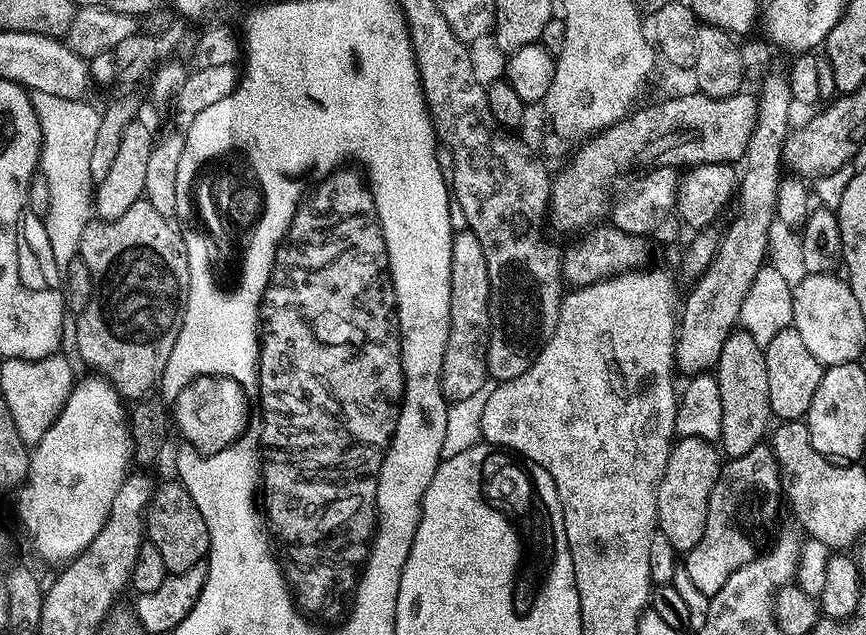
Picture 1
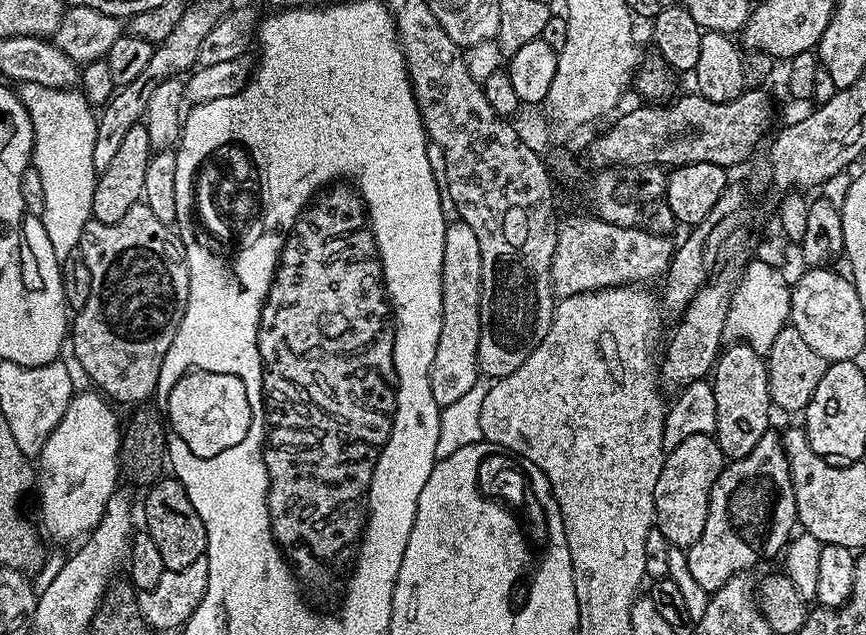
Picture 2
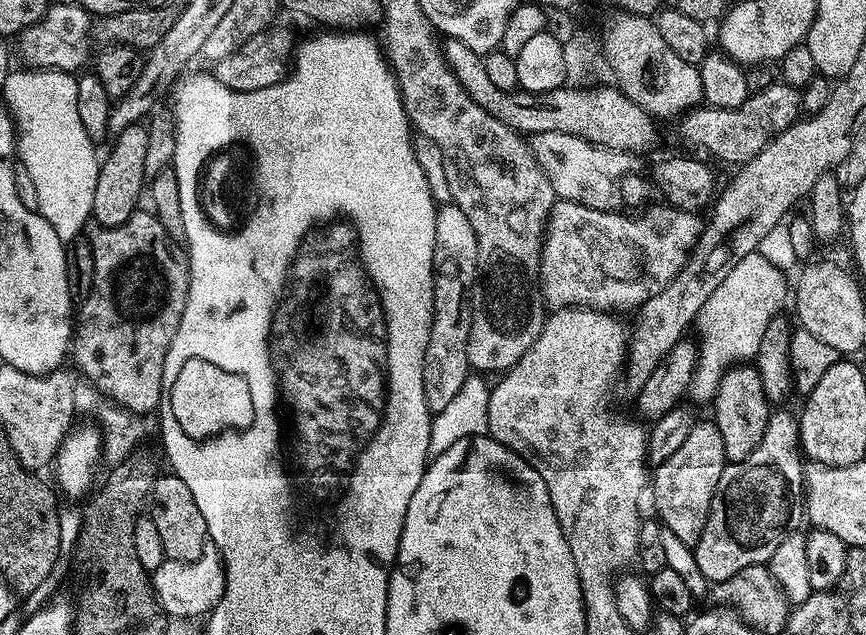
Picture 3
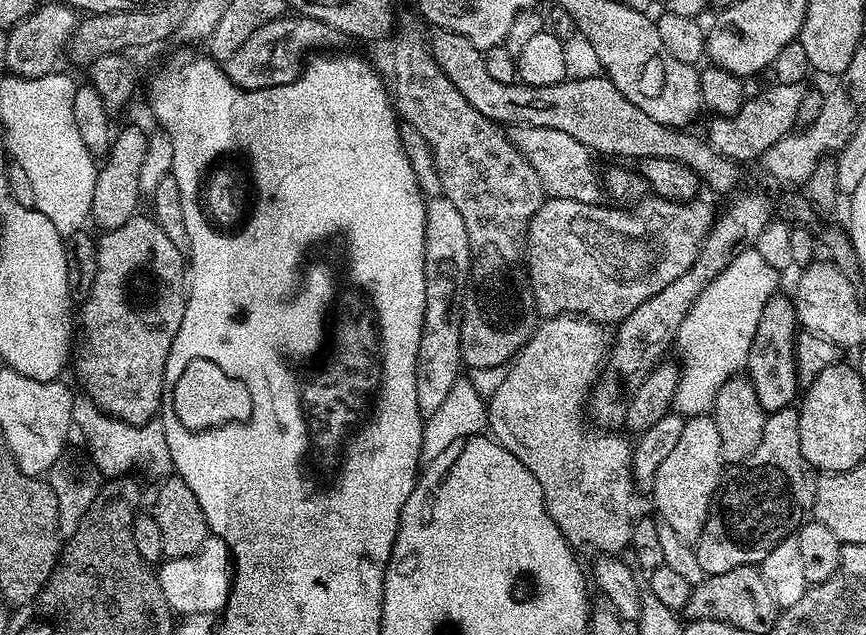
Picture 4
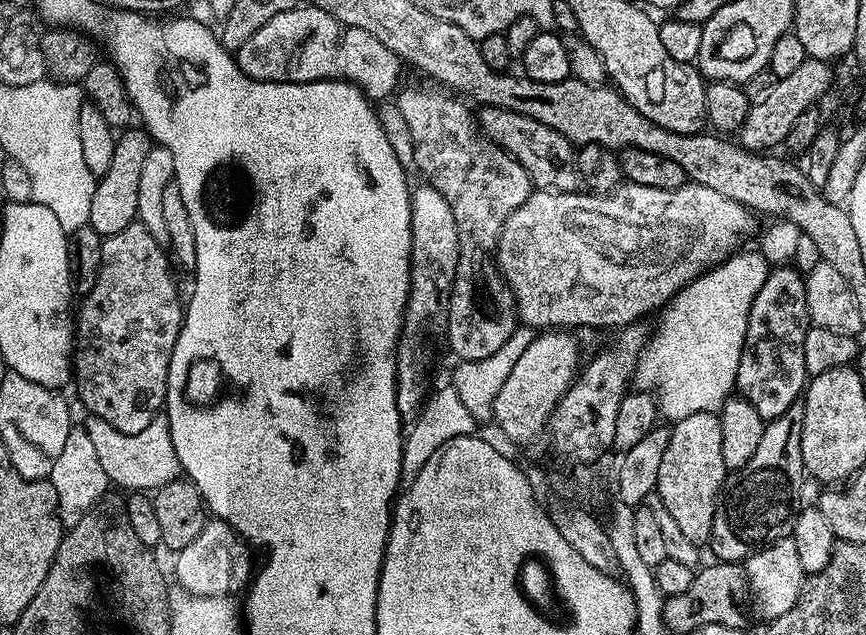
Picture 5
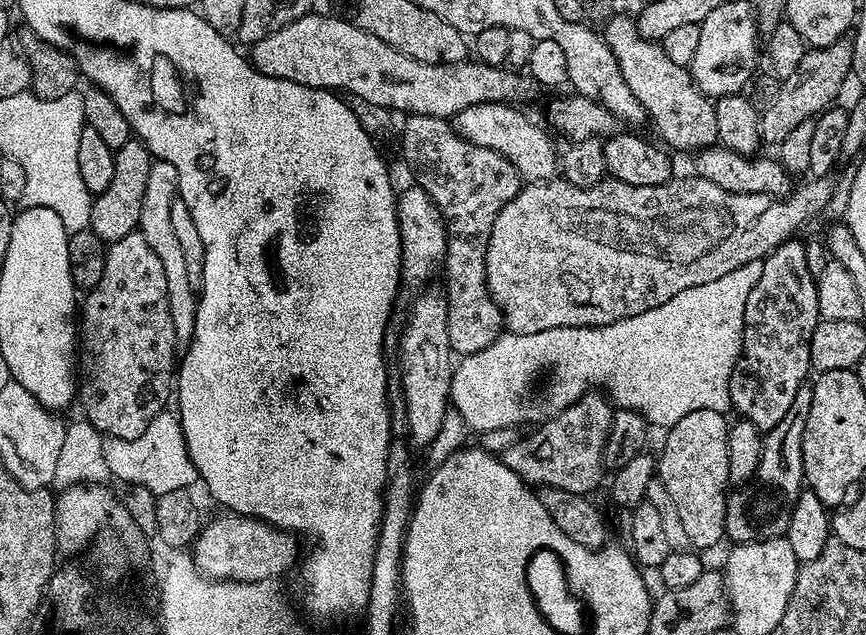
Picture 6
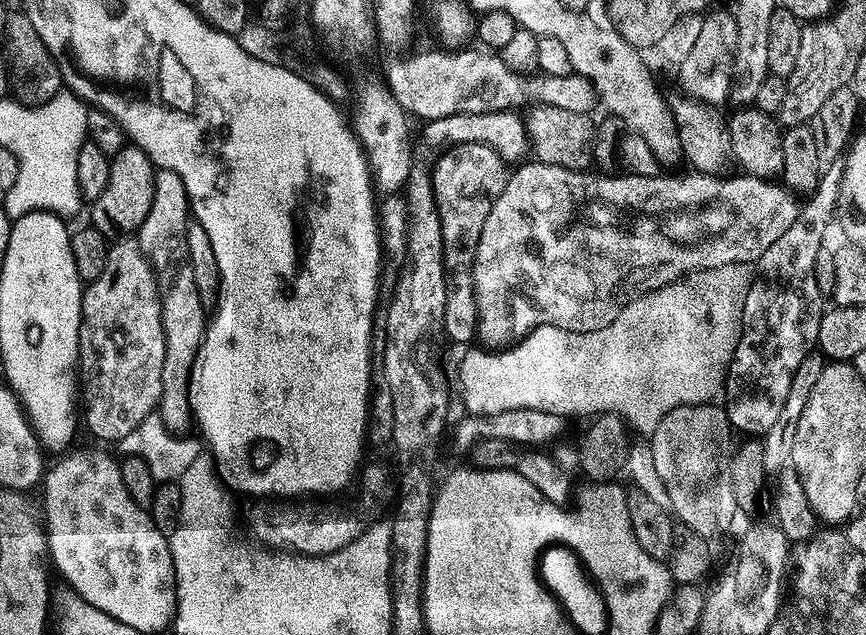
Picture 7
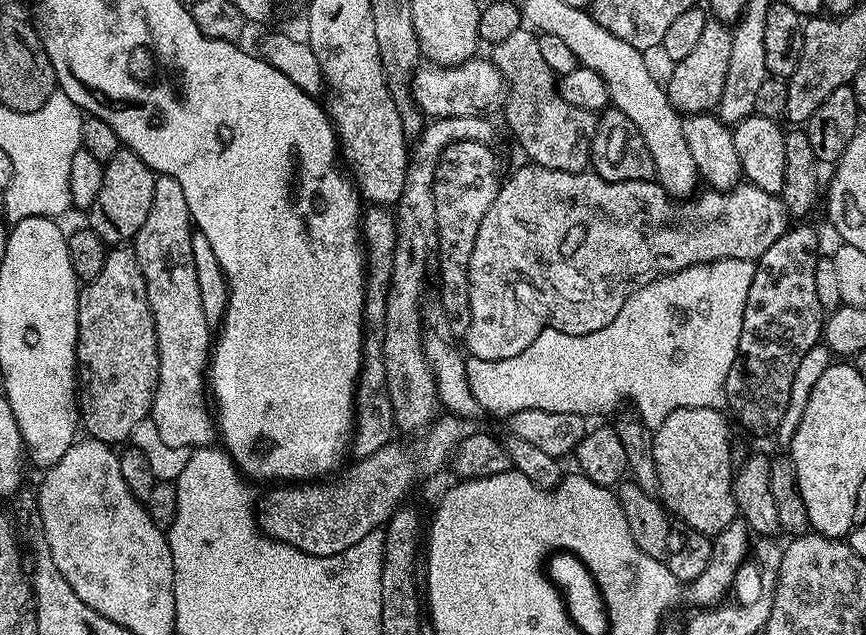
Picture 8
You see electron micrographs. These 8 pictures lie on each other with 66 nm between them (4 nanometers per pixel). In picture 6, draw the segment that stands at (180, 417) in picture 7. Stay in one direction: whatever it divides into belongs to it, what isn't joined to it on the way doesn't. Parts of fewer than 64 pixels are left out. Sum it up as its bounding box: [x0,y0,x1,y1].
[139,159,198,342]

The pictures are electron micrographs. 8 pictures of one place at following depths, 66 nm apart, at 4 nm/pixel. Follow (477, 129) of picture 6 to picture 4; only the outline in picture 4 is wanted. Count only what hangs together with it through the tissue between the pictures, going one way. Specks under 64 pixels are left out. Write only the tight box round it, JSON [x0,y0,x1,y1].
[509,125,602,204]

